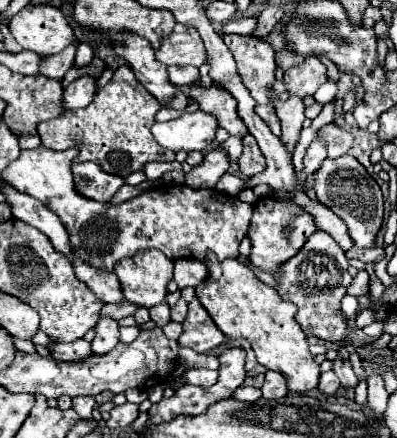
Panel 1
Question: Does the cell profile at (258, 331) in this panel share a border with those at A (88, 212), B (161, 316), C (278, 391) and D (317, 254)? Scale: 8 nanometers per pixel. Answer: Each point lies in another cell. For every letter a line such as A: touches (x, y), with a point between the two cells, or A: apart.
A: touches (217, 257)
B: apart
C: touches (283, 376)
D: touches (295, 313)

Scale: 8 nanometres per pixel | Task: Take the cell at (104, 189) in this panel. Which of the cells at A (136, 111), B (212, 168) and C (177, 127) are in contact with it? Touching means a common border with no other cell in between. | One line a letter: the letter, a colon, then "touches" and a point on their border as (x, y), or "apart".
A: touches (99, 167)
B: apart
C: apart

